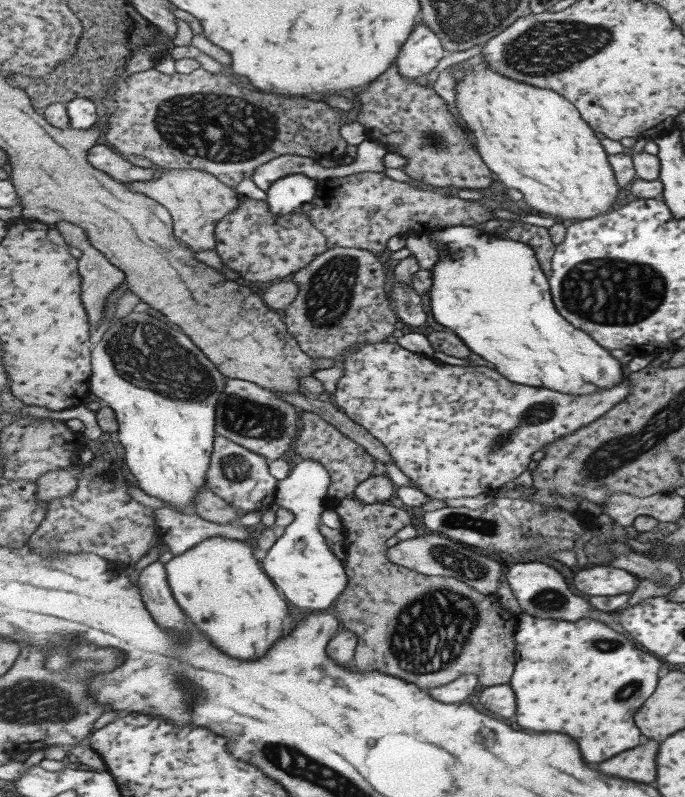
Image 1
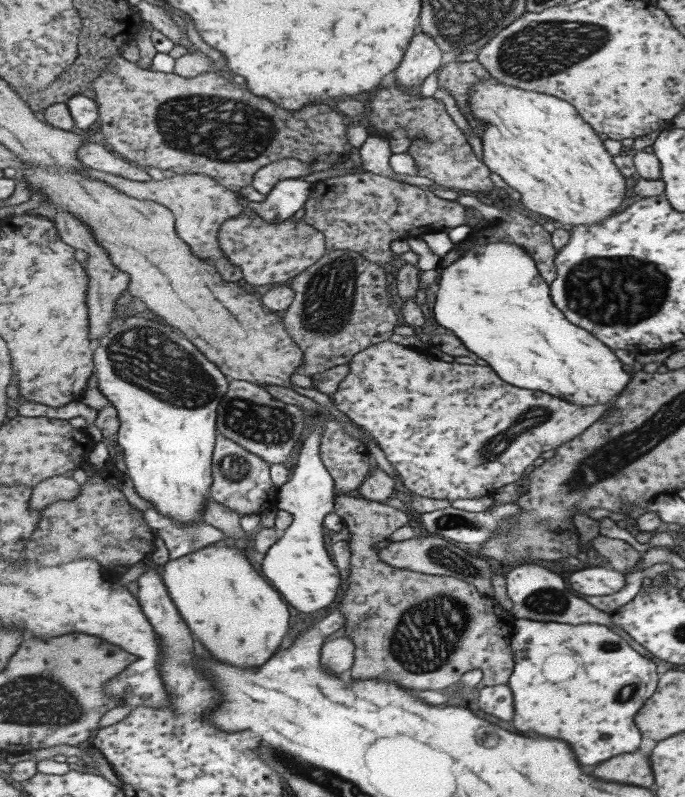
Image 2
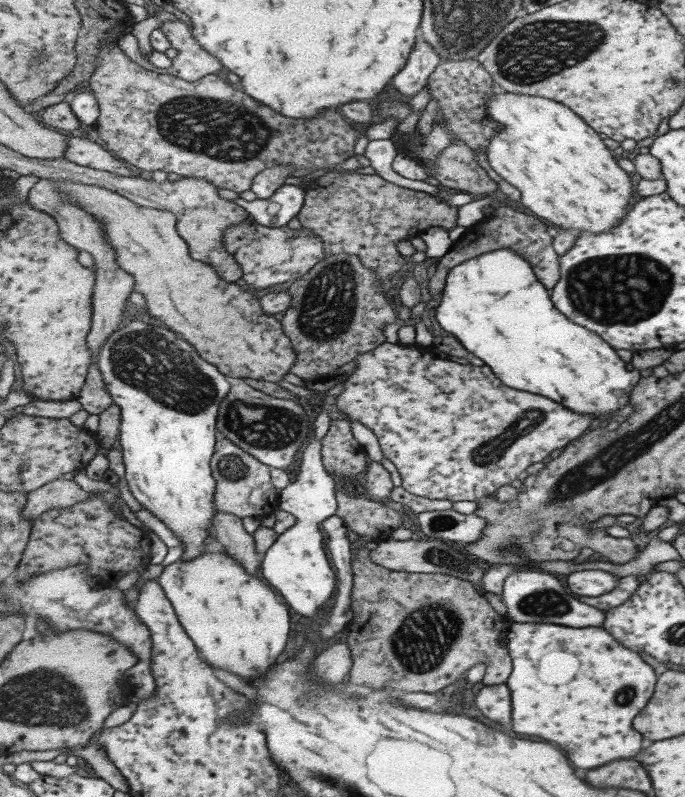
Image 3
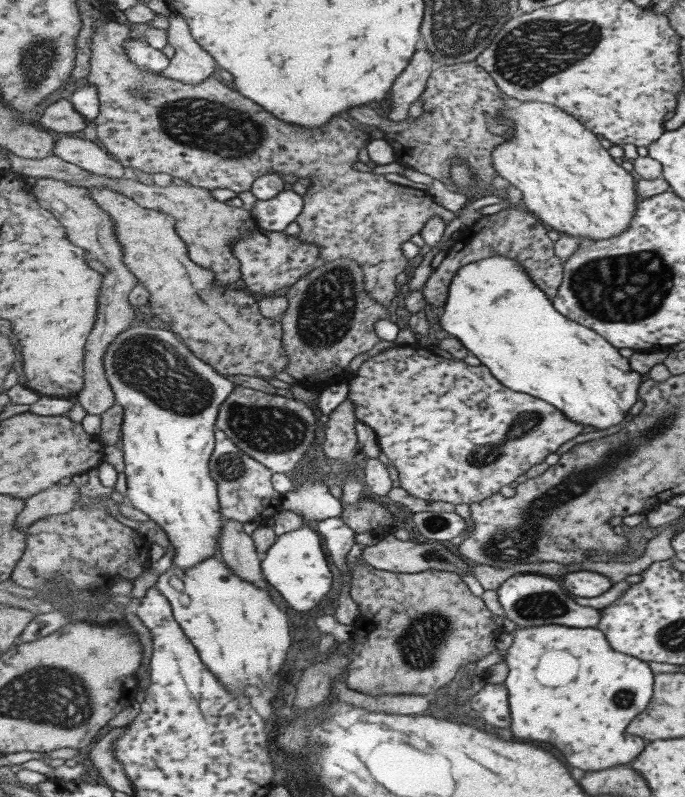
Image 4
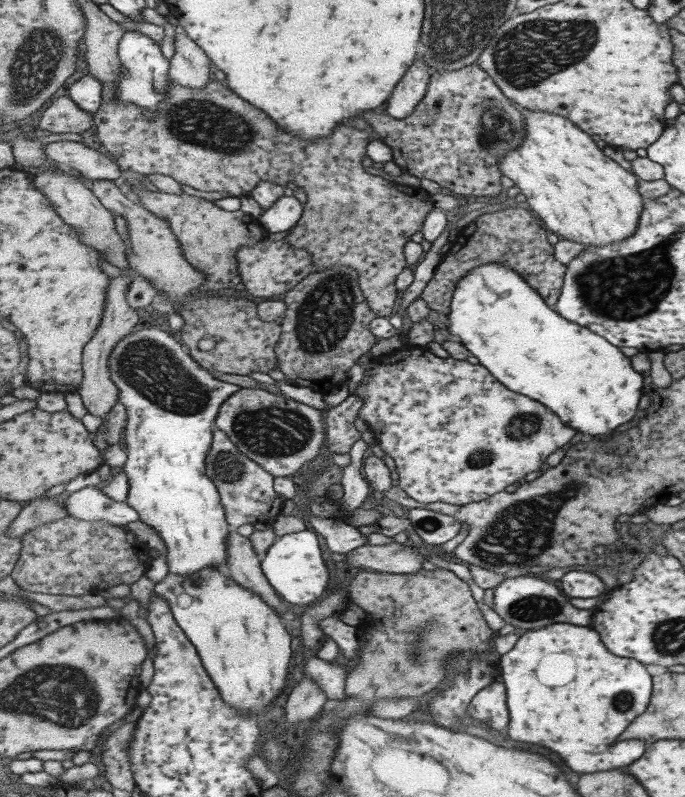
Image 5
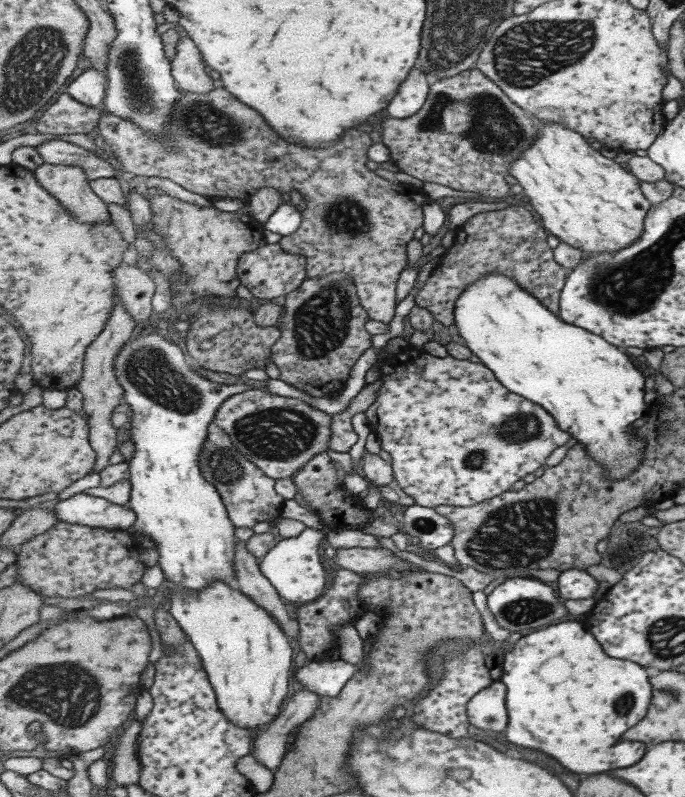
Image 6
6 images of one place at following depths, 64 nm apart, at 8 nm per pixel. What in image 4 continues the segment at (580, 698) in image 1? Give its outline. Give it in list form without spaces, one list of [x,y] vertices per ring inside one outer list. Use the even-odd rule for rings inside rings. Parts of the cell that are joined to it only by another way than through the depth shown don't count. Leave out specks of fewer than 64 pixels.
[[[557,624],[517,626],[511,636],[513,644],[507,650],[511,674],[505,684],[509,684],[511,692],[515,736],[553,744],[565,756],[565,762],[579,770],[603,770],[615,764],[627,764],[643,750],[643,740],[625,734],[625,726],[653,696],[651,686],[655,676],[647,662],[611,650],[603,632],[597,628],[565,628]]]

